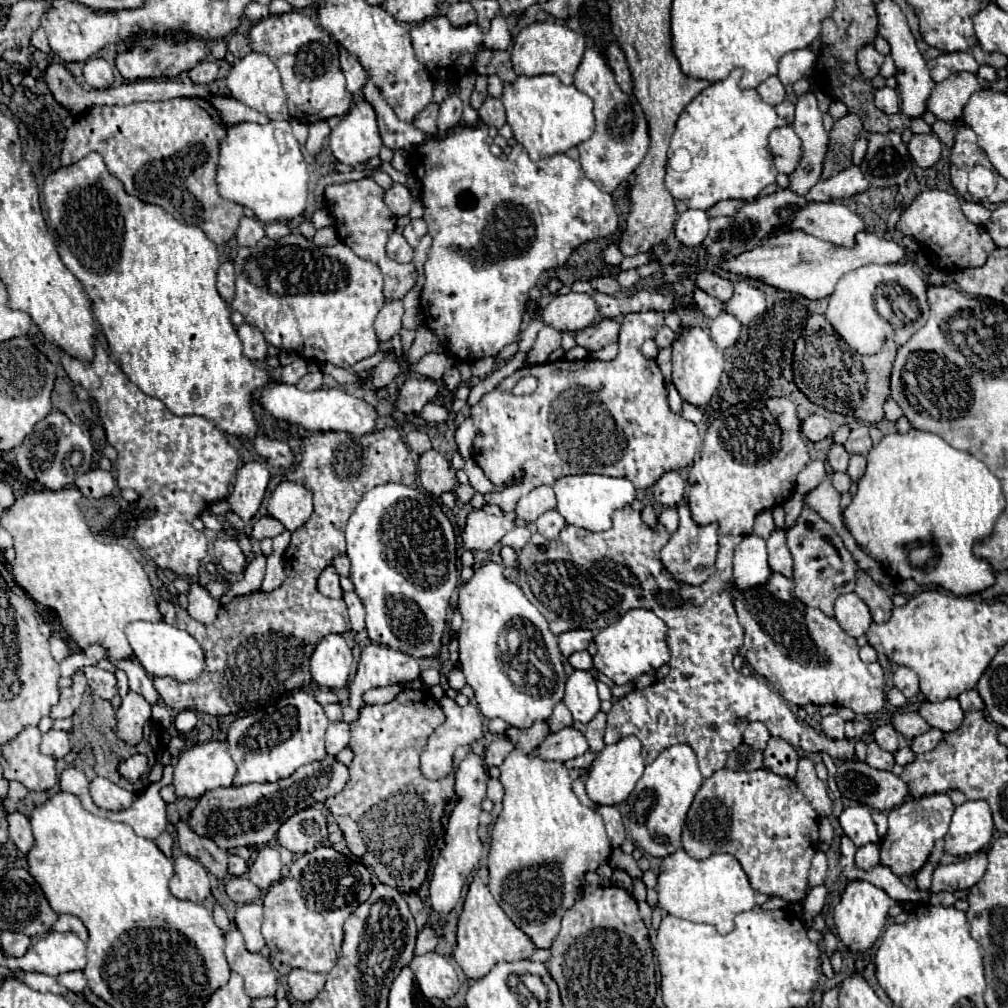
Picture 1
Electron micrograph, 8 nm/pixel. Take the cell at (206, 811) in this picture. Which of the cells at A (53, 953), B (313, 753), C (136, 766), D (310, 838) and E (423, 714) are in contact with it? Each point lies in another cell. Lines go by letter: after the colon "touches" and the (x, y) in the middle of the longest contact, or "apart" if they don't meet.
A: apart
B: touches (281, 778)
C: apart
D: touches (292, 815)
E: touches (341, 790)

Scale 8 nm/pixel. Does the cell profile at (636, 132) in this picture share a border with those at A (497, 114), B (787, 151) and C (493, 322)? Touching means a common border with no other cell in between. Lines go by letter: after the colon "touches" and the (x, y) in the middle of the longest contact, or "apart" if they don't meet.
A: apart
B: apart
C: touches (593, 180)

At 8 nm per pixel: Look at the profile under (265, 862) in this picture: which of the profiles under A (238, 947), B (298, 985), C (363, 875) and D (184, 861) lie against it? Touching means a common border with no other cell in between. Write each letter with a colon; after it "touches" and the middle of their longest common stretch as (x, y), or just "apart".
A: apart
B: apart
C: touches (275, 882)
D: apart

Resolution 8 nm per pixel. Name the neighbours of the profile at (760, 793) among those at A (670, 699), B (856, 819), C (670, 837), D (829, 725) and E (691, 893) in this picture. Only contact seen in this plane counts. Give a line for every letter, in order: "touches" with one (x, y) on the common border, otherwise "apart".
A: touches (714, 771)
B: apart
C: touches (693, 799)
D: apart
E: touches (737, 861)

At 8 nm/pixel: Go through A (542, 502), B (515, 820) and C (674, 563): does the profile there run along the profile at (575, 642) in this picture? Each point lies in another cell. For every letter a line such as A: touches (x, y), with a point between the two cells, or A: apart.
A: apart
B: apart
C: apart

